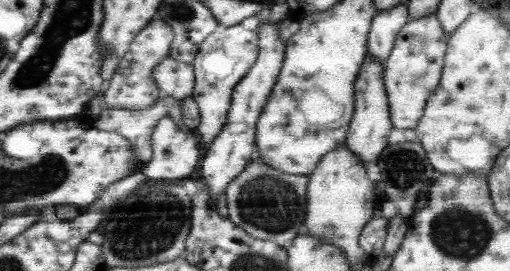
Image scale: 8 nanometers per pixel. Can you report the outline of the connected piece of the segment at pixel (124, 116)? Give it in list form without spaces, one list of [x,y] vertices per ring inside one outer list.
[[[167,96],[162,97],[154,106],[145,110],[128,110],[127,108],[112,108],[105,104],[105,108],[101,117],[95,122],[97,127],[107,131],[118,131],[119,133],[127,136],[127,138],[133,140],[135,154],[137,154],[140,161],[140,167],[147,167],[147,165],[154,159],[154,145],[153,135],[157,125],[167,117],[175,119],[175,121],[181,126],[186,127],[185,116],[183,115],[183,100]]]

